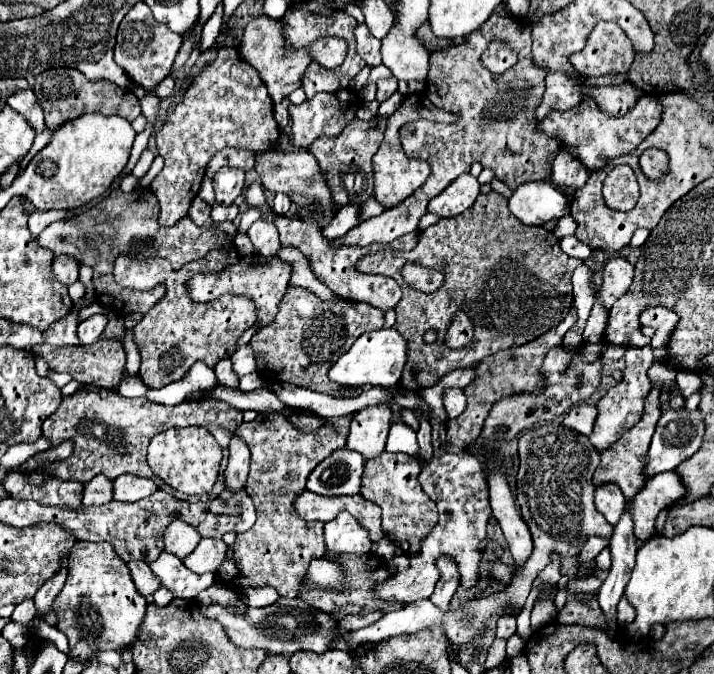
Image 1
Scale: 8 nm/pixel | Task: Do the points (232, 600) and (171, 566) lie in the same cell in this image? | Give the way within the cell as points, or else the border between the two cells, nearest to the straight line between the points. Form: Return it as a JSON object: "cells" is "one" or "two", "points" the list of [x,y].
{"cells":"two","points":[[194,600],[194,598],[199,593],[205,591],[207,587],[211,587],[211,585],[217,583]]}

